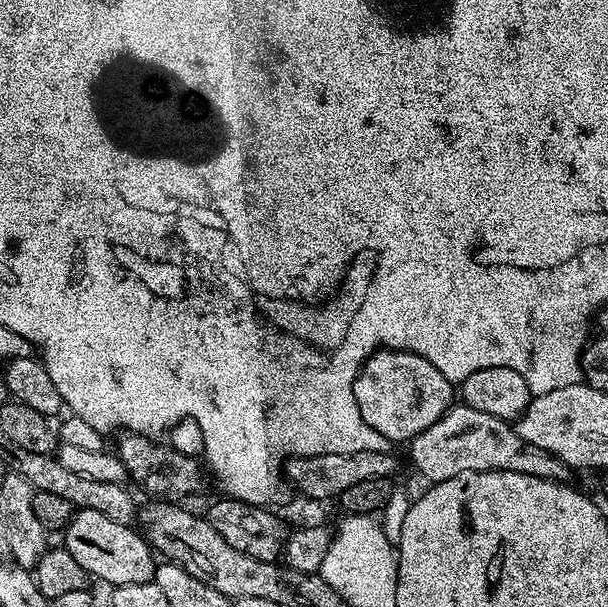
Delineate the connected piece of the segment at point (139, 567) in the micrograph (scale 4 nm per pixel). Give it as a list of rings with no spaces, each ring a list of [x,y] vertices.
[[[77,510],[64,528],[63,536],[64,548],[86,570],[90,579],[109,582],[110,587],[154,581],[155,551],[133,526],[115,524],[115,520],[103,516],[103,512]]]

